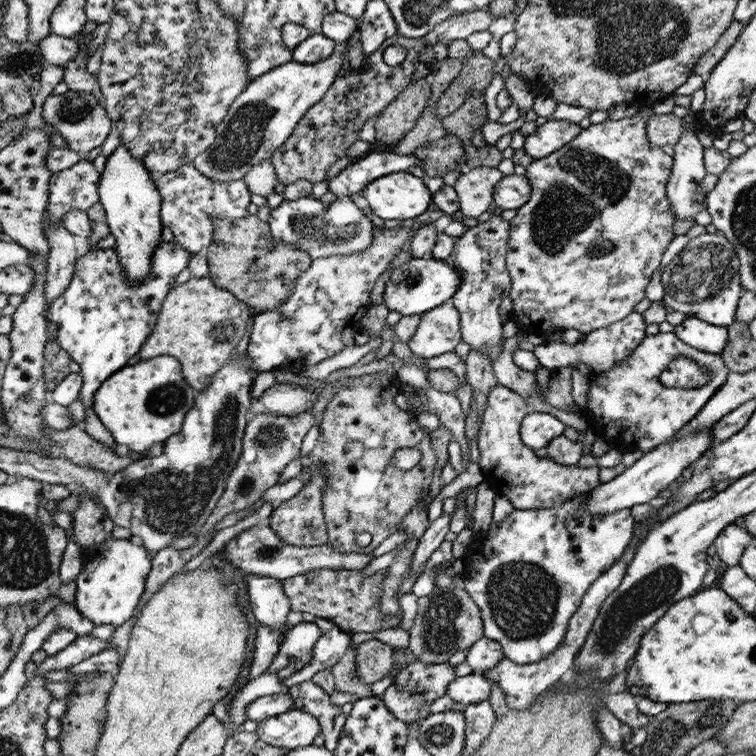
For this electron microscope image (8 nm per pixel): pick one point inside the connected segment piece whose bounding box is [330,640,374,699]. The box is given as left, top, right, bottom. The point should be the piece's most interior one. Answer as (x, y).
(344, 671)

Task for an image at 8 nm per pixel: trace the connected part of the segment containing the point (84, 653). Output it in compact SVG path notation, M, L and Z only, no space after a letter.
M89 634L88 636L80 636L70 646L60 651L58 655L48 655L43 662L37 666L36 674L44 675L44 672L54 672L54 670L64 670L70 668L74 664L90 658L98 654L104 649L112 648L112 638L108 640L100 640Z

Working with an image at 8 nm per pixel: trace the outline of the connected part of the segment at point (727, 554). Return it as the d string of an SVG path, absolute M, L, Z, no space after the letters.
M735 523L720 530L720 534L714 539L713 544L720 560L727 567L734 567L740 565L740 558L750 545L752 537L753 535L744 529L741 523Z

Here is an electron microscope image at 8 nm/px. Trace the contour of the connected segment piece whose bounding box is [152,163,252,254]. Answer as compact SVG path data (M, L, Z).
M192 163L180 167L178 171L155 173L152 177L162 194L163 226L172 230L174 240L190 254L211 246L212 240L215 240L216 219L236 221L249 216L248 206L251 204L252 193L244 179L215 181L204 176Z

